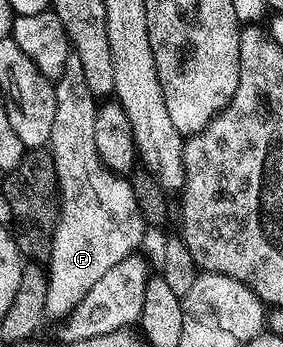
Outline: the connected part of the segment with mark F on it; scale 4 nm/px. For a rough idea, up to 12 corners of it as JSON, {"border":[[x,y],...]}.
{"border":[[69,55],[50,151],[60,219],[46,313],[63,318],[146,225],[94,146],[97,101]]}

